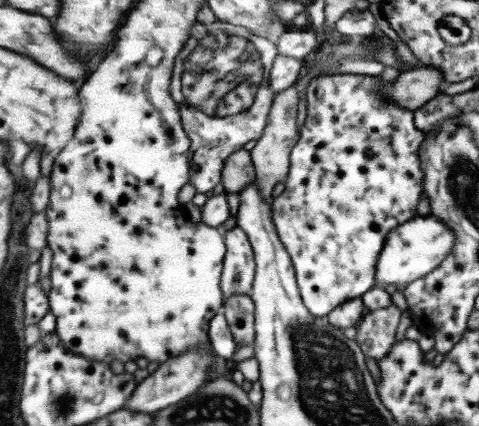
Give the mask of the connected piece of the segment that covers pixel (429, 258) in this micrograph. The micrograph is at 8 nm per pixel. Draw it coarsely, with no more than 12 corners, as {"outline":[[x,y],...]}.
{"outline":[[433,214],[391,229],[379,289],[422,278],[455,236]]}

